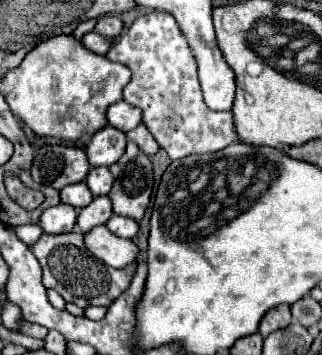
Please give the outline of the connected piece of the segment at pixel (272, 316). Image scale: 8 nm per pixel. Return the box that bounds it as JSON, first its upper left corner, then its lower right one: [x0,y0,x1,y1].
[260,305,292,337]

